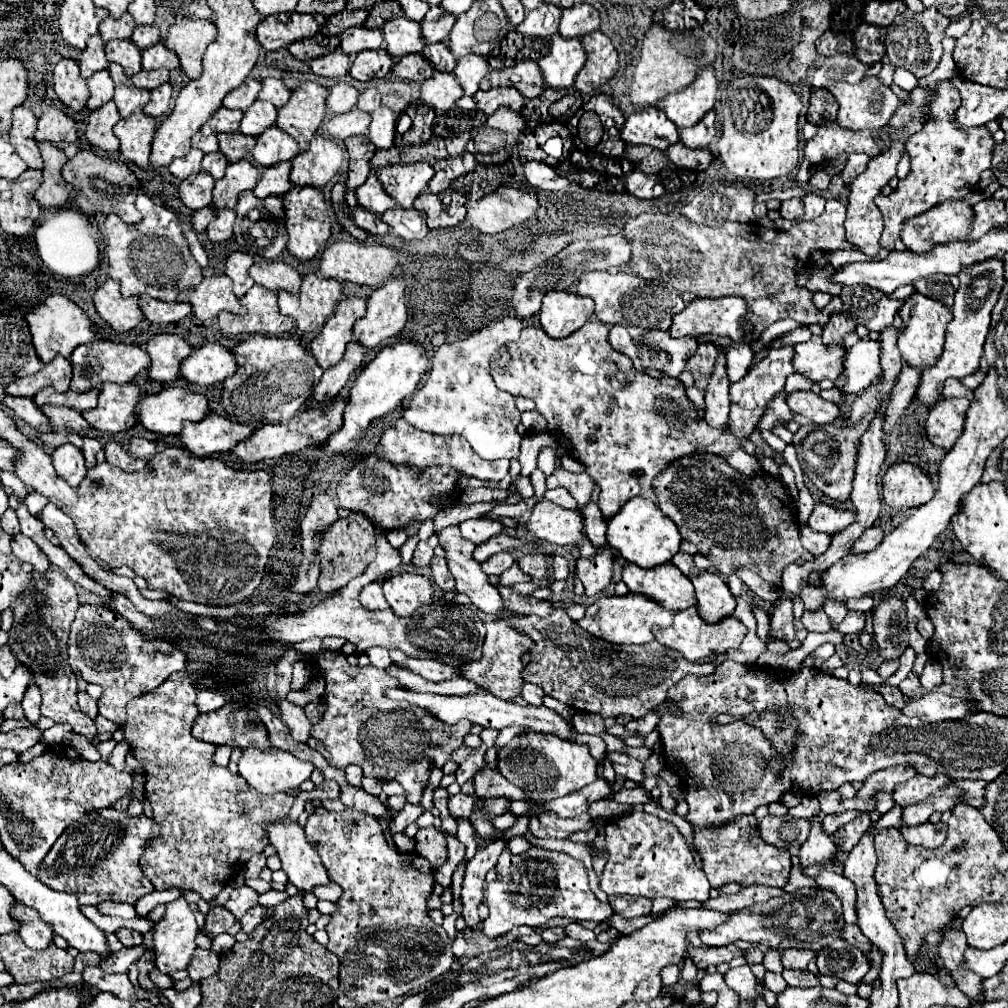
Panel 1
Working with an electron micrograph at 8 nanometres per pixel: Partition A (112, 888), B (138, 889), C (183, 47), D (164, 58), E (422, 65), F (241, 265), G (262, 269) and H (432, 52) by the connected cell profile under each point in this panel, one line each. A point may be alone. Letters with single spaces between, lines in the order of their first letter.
A B
C
D
E
F
G
H

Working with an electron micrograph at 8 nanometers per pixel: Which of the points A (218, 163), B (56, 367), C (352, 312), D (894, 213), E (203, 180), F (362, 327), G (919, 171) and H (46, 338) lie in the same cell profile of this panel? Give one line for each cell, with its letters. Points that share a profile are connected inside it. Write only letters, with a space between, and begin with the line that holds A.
A
B
C
D G
E
F
H

